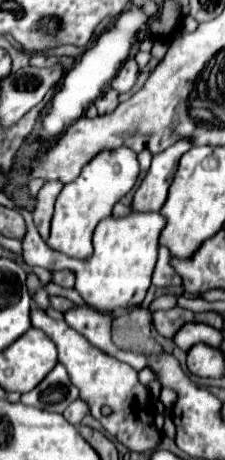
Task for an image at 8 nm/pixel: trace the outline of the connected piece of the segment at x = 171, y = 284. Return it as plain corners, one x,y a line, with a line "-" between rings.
158,248
158,262
154,268
154,276
152,276
152,284
162,286
162,288
176,288
182,284
180,276
174,272
174,268
168,264
168,252
166,248

